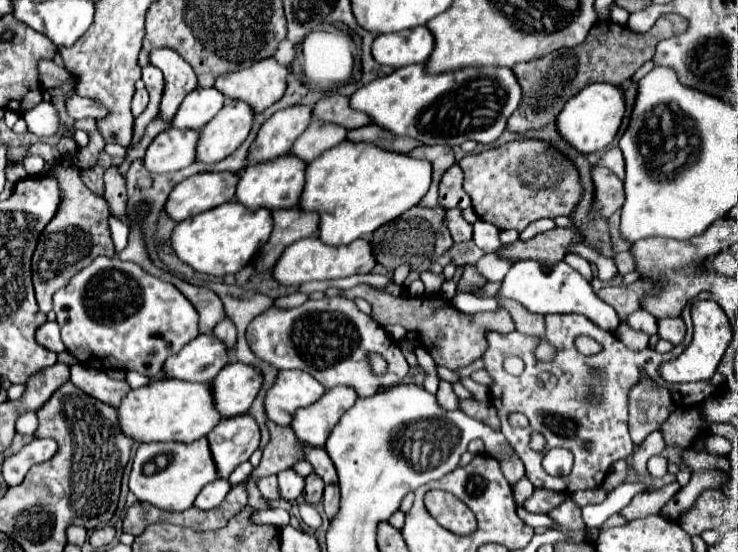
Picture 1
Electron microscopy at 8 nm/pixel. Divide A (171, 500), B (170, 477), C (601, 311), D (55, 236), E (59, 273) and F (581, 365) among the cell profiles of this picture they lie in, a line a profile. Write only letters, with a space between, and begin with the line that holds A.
A B
C
D E
F

